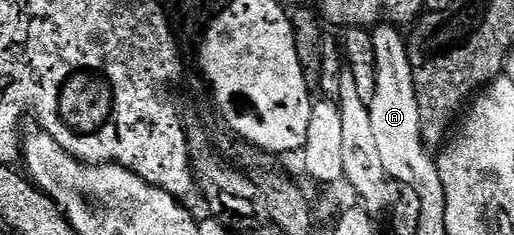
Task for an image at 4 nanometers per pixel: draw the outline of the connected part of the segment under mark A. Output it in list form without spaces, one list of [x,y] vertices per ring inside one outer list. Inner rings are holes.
[[[391,23],[378,24],[373,30],[371,44],[375,93],[368,102],[370,120],[383,167],[390,180],[413,187],[414,192],[427,197],[430,192],[441,197],[441,181],[436,158],[428,152],[422,137],[422,113],[410,65],[409,48],[402,30]]]

